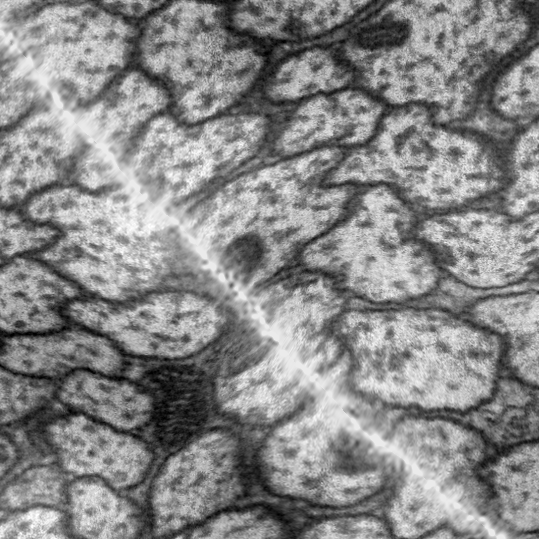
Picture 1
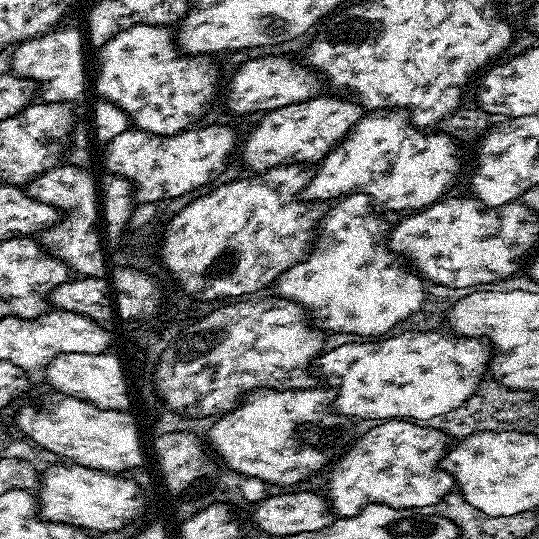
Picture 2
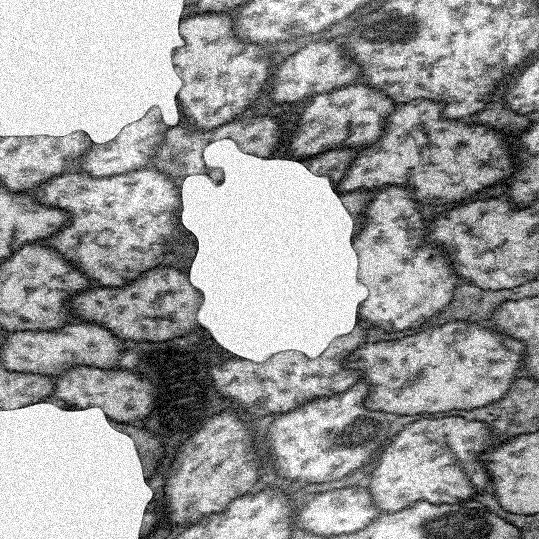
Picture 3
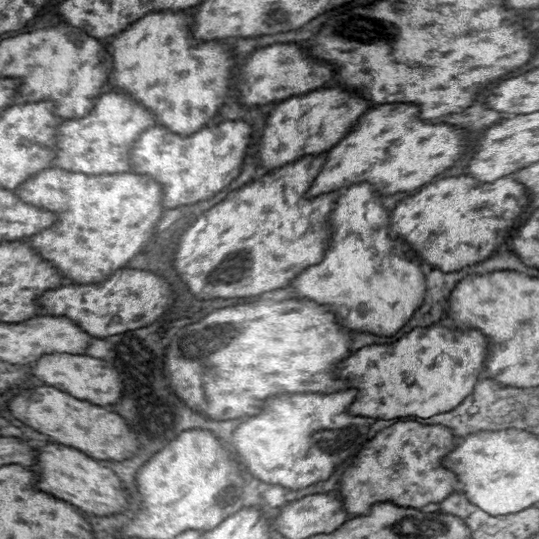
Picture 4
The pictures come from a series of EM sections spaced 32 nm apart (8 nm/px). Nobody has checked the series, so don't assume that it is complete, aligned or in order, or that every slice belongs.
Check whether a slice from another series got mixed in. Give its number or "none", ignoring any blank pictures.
none

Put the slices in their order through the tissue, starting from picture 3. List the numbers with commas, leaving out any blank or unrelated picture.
3, 1, 4, 2

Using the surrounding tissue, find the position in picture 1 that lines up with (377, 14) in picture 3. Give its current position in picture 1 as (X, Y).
(377, 19)

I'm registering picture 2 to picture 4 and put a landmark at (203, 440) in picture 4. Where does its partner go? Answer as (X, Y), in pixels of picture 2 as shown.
(185, 437)

